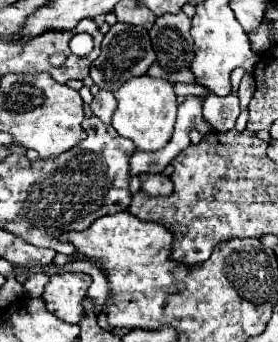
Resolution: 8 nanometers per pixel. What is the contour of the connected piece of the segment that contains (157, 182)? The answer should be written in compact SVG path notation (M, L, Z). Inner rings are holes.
M143 173L139 175L141 179L141 191L151 195L151 197L161 197L161 195L169 195L173 191L173 183L169 177L165 175L151 175L151 173Z

